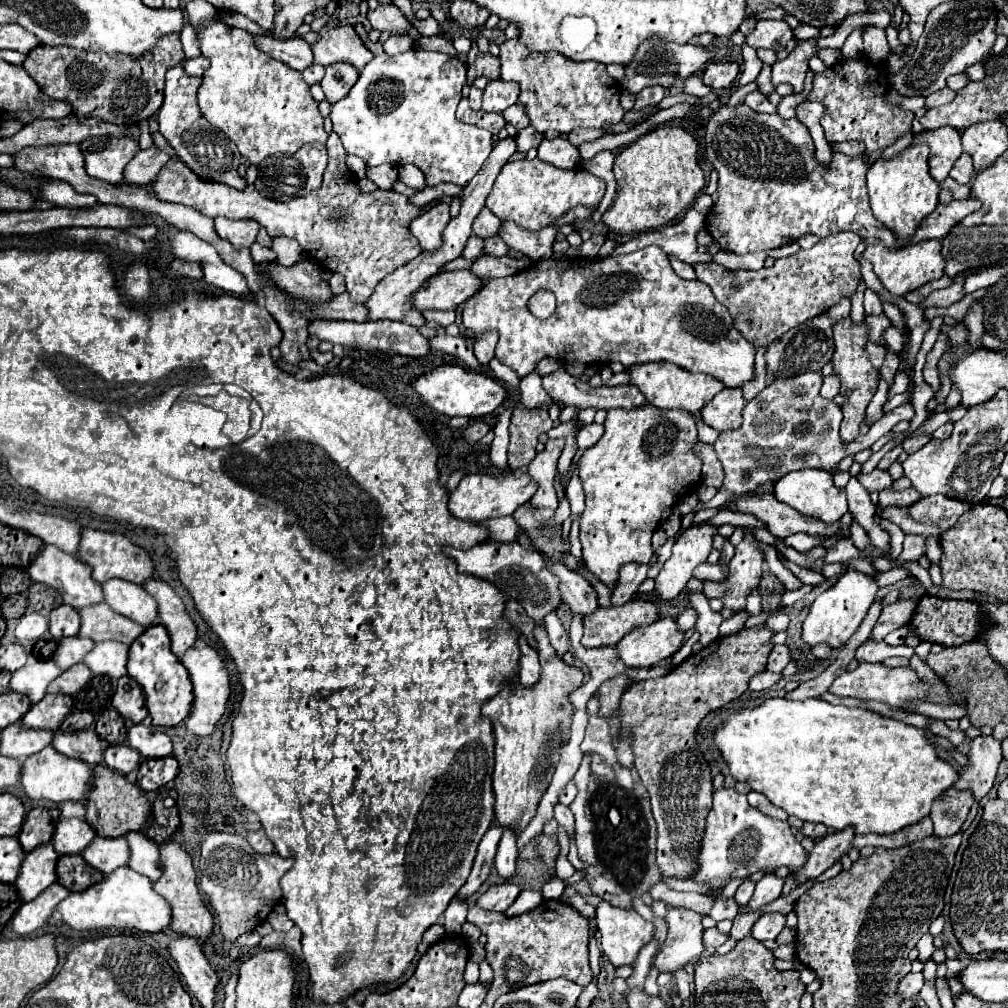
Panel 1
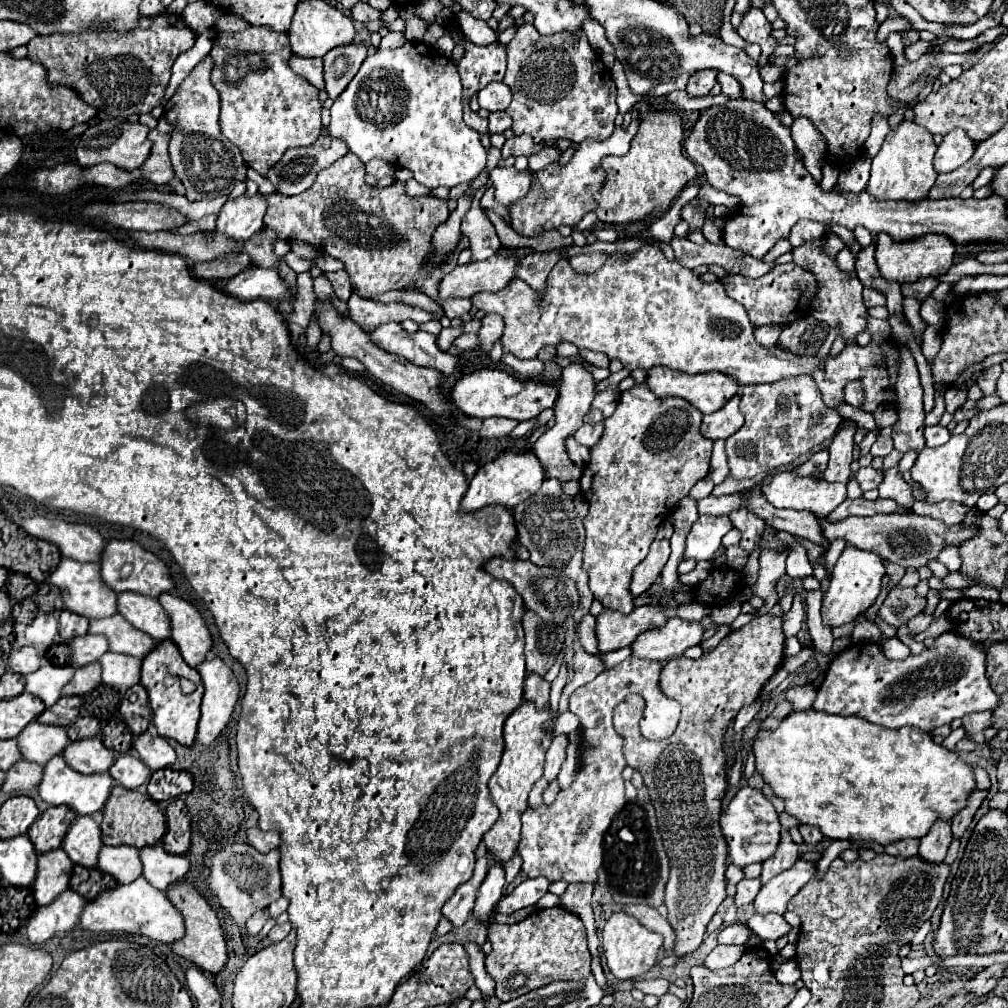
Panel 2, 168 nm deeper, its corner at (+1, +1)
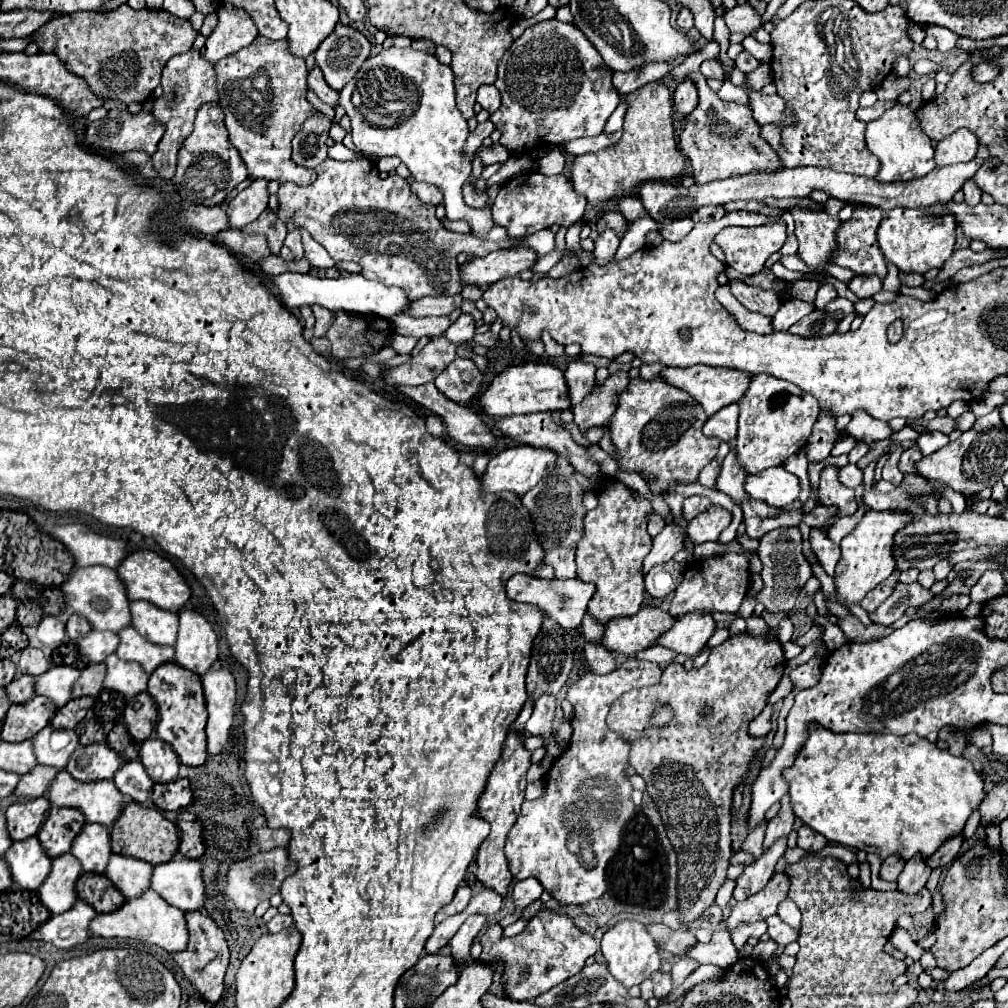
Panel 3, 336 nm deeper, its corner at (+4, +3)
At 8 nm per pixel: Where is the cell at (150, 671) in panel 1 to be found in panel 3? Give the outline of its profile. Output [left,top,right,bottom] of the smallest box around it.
[148,663,208,767]

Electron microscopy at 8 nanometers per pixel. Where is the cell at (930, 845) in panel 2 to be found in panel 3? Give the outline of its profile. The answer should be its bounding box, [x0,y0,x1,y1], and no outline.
[896,857,932,895]

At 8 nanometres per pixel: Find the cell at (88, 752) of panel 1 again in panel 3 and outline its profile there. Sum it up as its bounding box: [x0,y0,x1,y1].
[66,741,120,781]

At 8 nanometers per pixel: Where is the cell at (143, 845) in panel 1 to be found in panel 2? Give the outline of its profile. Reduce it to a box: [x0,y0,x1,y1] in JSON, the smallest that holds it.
[139,843,189,891]

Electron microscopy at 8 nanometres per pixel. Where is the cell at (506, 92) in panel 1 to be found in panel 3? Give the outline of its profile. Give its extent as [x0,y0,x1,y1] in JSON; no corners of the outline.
[478,85,500,113]

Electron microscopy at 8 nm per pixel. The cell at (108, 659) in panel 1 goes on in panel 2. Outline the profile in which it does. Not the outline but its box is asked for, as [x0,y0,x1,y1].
[99,651,141,693]

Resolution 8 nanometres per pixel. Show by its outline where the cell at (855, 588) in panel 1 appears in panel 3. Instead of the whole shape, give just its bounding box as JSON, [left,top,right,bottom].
[836,511,912,603]

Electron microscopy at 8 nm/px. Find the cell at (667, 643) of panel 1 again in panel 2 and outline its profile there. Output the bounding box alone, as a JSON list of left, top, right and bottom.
[631,617,701,663]

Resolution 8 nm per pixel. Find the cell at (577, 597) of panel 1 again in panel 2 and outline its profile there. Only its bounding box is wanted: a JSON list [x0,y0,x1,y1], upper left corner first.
[577,613,597,655]

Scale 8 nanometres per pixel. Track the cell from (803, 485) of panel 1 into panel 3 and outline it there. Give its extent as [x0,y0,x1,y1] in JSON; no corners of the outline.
[744,467,800,509]

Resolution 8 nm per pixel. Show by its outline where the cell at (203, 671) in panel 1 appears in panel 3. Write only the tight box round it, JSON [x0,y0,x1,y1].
[202,669,236,755]

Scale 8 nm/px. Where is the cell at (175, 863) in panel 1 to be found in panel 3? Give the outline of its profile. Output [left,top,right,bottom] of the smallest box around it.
[172,911,230,1005]

